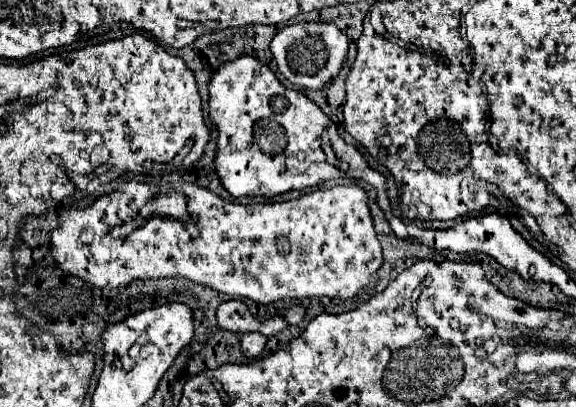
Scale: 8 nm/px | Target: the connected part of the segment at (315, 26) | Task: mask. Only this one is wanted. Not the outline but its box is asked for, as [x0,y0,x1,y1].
[271,22,347,88]

